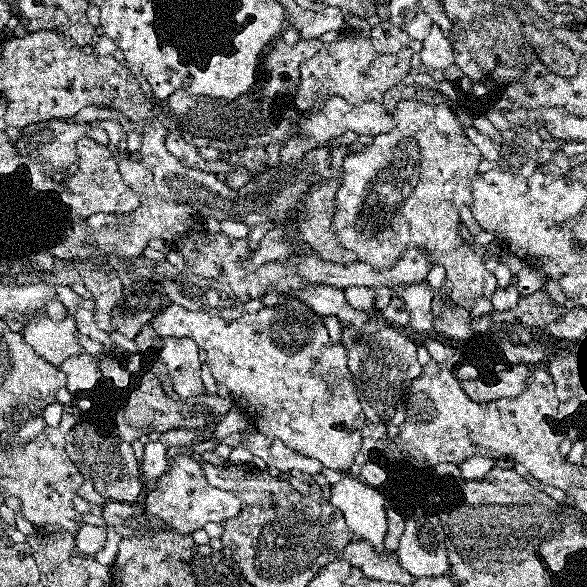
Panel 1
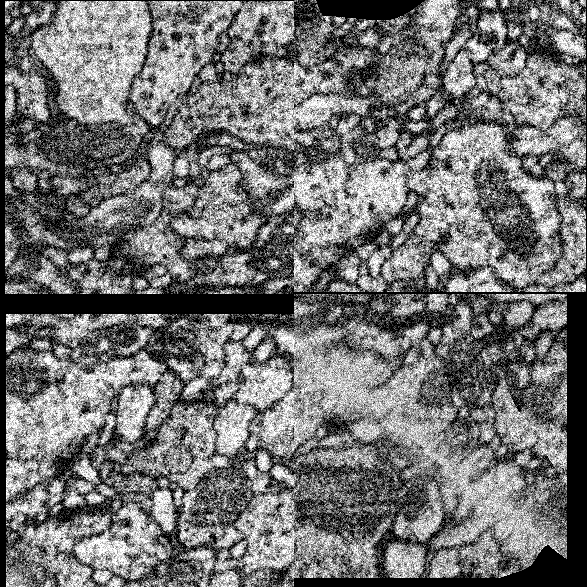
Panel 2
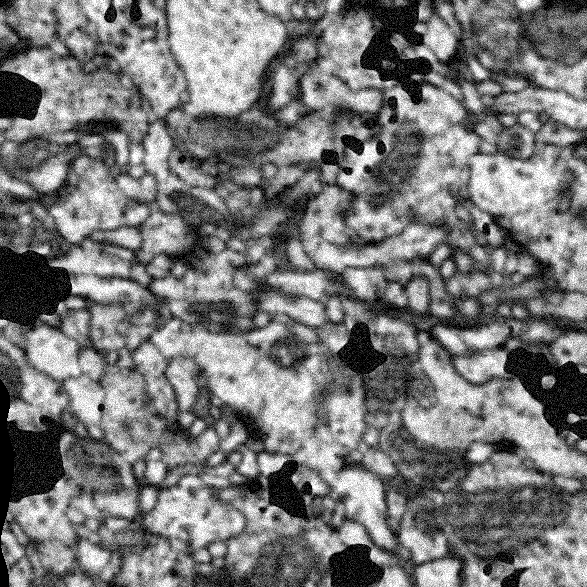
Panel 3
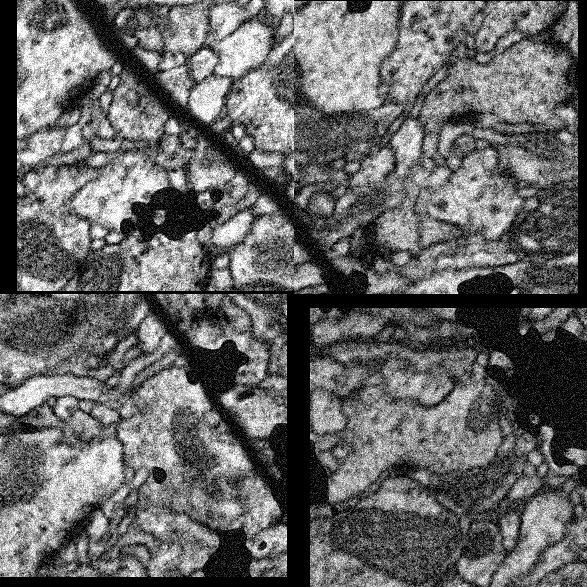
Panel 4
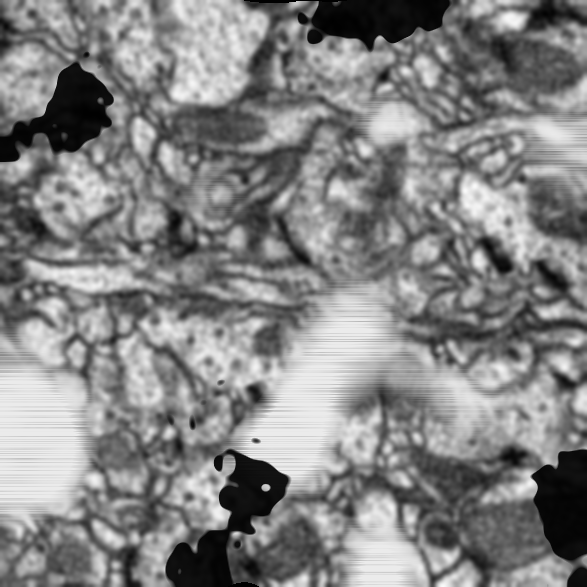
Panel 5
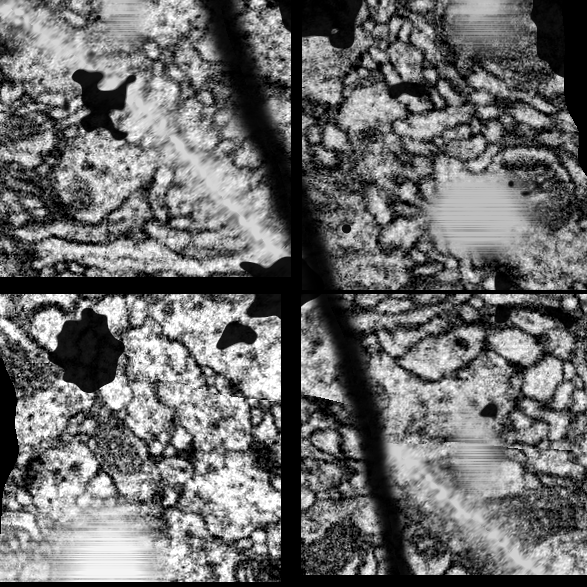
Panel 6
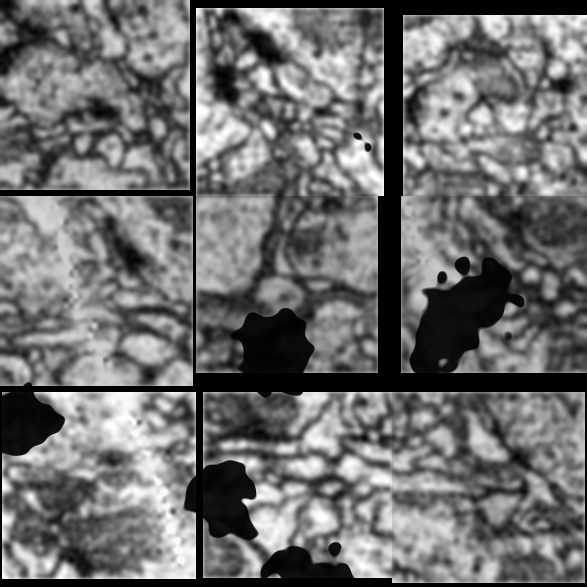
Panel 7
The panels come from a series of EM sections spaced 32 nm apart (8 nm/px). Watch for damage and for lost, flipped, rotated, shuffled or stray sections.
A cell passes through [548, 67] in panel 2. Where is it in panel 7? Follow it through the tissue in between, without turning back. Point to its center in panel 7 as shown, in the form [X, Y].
[353, 246]

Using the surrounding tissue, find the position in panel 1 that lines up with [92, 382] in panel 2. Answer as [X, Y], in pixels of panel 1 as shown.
[225, 336]

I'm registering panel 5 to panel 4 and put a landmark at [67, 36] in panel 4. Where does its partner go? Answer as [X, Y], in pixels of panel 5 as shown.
[252, 360]

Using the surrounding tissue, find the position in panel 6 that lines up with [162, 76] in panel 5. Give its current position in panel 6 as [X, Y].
[194, 33]

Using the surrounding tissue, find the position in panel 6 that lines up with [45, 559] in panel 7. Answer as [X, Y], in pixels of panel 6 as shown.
[435, 563]

